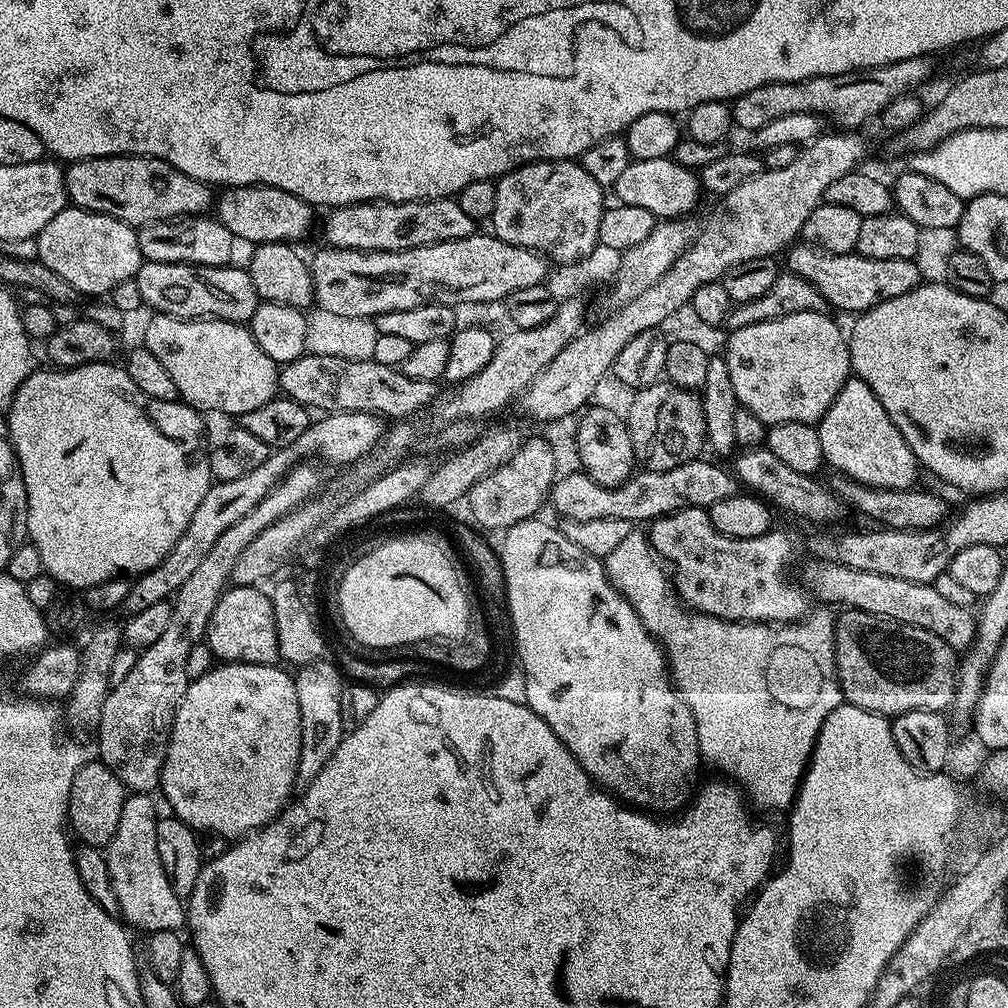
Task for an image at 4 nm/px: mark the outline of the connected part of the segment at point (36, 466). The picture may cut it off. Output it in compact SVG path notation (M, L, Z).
M116 362L87 363L76 368L40 372L33 370L18 386L18 394L14 394L12 405L6 409L8 425L6 431L16 449L16 460L20 464L20 473L28 495L27 539L42 554L42 566L45 573L56 581L57 585L85 590L102 583L104 580L123 577L128 572L143 574L157 568L164 561L166 554L182 538L186 526L190 526L190 518L194 510L198 510L202 498L206 498L206 490L214 483L214 477L208 465L209 449L204 448L204 420L195 408L176 400L155 400L138 390L134 382L130 382L130 374Z

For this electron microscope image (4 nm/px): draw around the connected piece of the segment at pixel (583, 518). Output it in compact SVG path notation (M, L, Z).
M705 458L688 460L682 466L674 466L674 470L650 472L640 470L624 481L618 488L607 488L594 478L590 478L583 470L568 472L553 483L550 491L550 504L553 504L568 522L581 524L598 518L611 520L645 520L651 522L659 517L667 516L681 508L703 508L707 510L727 496L737 495L738 484L724 468L711 464Z

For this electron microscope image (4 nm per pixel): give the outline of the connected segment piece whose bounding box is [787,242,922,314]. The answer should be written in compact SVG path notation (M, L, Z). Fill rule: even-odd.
M807 242L797 243L787 253L787 256L787 267L791 271L797 272L799 276L810 281L827 303L829 300L834 307L841 308L844 312L852 312L851 314L868 312L874 306L881 304L883 300L898 298L902 294L914 290L922 282L919 263L906 258L875 260L856 252L847 252L839 256L822 252Z

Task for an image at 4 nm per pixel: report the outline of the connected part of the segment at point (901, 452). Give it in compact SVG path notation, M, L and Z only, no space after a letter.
M855 378L846 381L830 410L818 421L818 431L825 461L832 463L837 473L872 488L903 490L917 483L916 456L866 382Z

